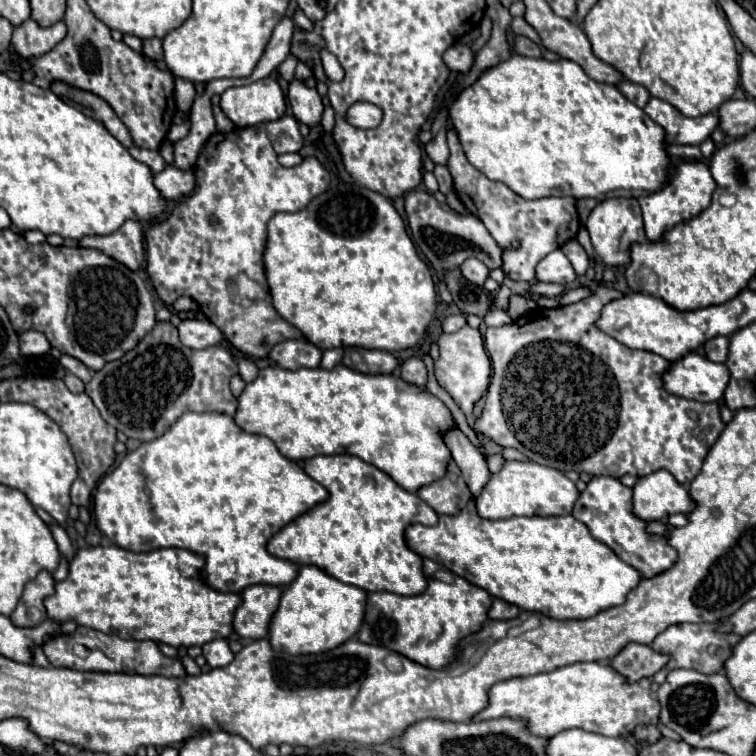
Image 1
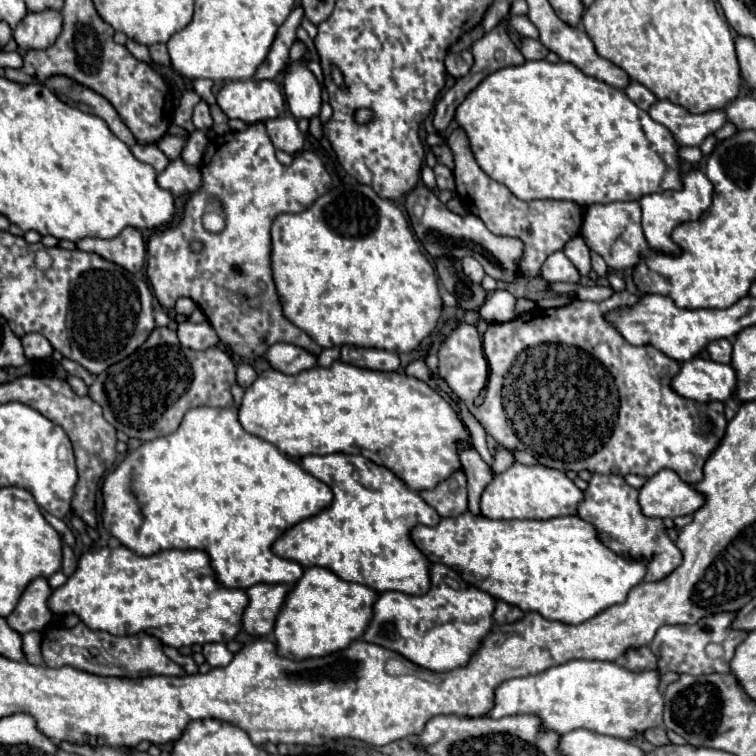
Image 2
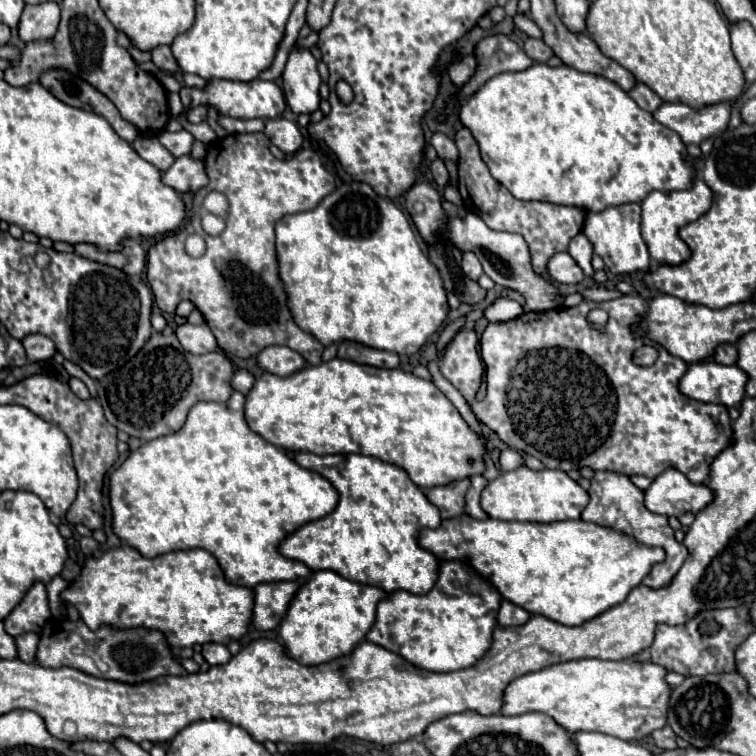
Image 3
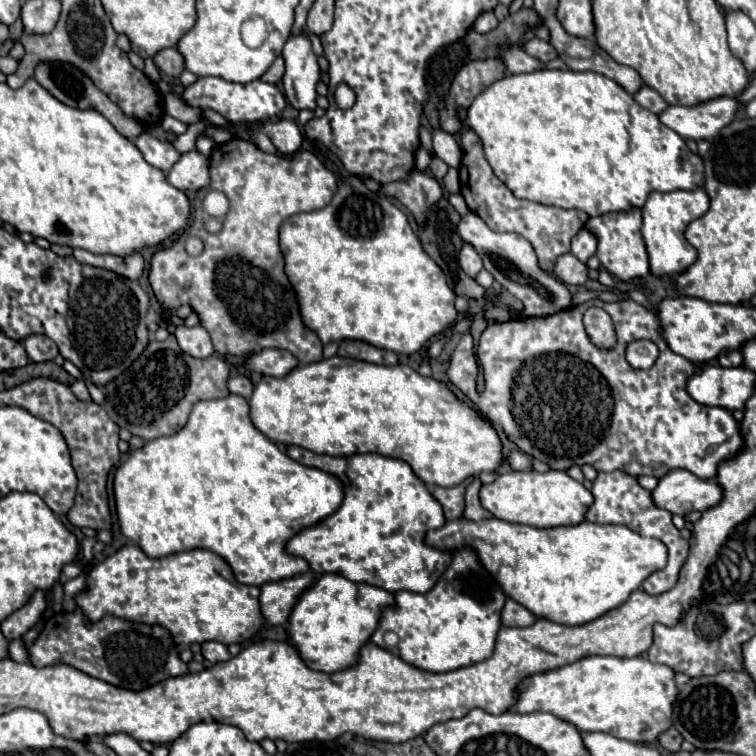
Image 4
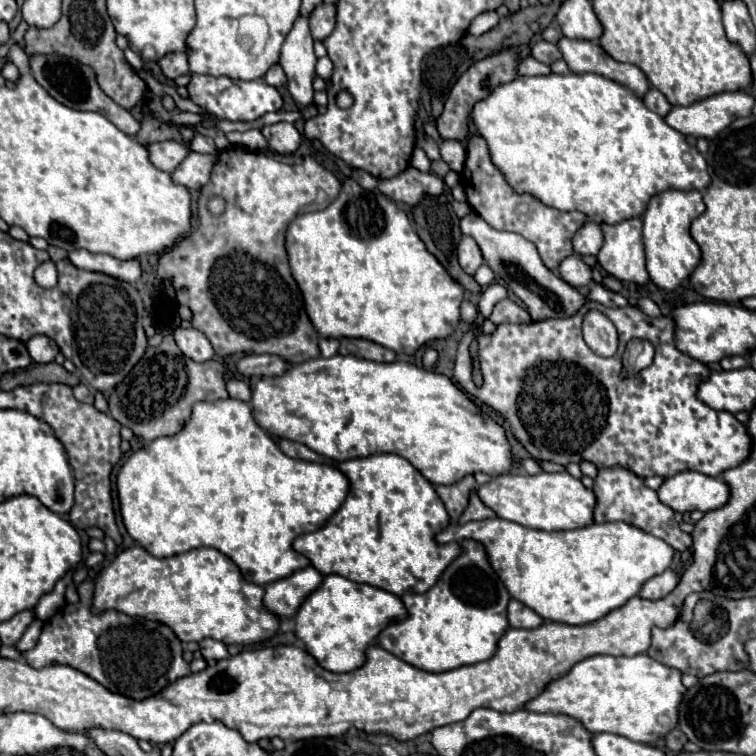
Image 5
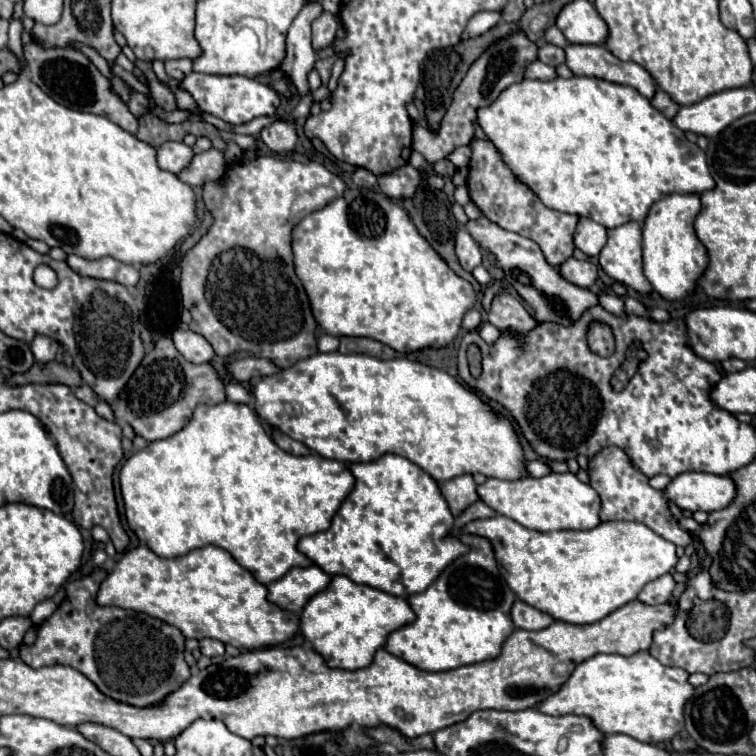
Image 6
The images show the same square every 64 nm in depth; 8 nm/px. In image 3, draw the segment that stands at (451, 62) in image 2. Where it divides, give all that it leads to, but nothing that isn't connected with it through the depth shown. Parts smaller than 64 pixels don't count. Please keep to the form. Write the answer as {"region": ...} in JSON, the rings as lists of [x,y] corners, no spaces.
{"region":[[[466,56],[466,58],[462,58],[460,62],[452,64],[450,70],[448,70],[452,84],[454,84],[456,88],[462,88],[462,86],[474,76],[476,66],[478,66],[478,62],[476,62],[474,56]]]}

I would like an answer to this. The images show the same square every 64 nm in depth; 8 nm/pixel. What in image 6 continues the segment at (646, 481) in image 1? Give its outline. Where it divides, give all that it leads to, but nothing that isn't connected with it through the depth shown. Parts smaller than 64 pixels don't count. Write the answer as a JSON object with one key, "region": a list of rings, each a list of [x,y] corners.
{"region":[[[684,472],[672,478],[664,494],[682,510],[714,512],[726,508],[734,500],[736,484],[730,476],[716,476],[708,472]]]}

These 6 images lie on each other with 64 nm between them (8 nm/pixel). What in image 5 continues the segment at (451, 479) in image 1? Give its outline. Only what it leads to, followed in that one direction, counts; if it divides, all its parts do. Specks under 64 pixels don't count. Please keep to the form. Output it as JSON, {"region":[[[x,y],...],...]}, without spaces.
{"region":[[[464,476],[462,480],[458,480],[456,484],[448,484],[448,486],[436,486],[438,496],[442,498],[442,502],[446,504],[446,510],[452,518],[452,522],[456,522],[460,518],[460,514],[464,512],[464,508],[468,506],[470,494],[476,490],[476,480],[474,476]]]}

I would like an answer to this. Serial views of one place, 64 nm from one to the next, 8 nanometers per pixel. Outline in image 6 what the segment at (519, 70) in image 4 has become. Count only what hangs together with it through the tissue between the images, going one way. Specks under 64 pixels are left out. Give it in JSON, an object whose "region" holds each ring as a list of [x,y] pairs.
{"region":[[[536,60],[526,68],[526,76],[532,80],[554,80],[558,74],[552,66],[546,66],[540,60]]]}

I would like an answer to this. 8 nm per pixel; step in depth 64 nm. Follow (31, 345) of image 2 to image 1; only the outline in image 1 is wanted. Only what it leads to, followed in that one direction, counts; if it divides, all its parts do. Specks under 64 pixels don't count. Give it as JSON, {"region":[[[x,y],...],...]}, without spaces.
{"region":[[[26,330],[20,334],[20,352],[24,356],[42,356],[50,350],[50,342],[42,332]]]}

